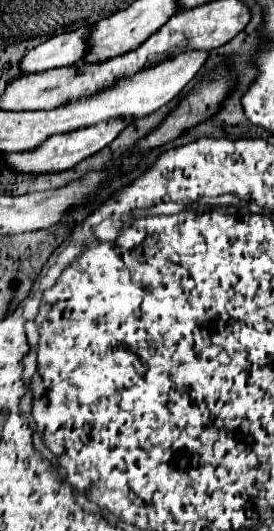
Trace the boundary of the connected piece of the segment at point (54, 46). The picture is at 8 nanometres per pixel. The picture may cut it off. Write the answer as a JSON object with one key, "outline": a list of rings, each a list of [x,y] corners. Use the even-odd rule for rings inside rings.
{"outline":[[[80,28],[76,32],[54,36],[48,42],[28,50],[18,64],[22,74],[36,74],[50,68],[74,66],[86,52],[84,38],[88,36],[88,32],[90,28]]]}

